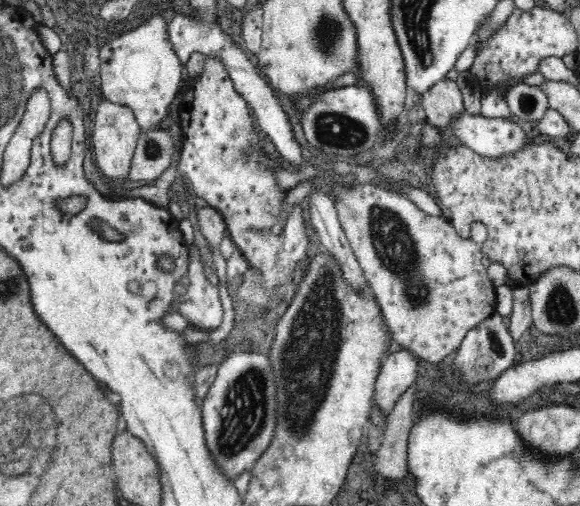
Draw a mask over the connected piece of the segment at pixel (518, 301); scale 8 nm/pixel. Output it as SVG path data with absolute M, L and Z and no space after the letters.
M510 285L513 292L513 311L511 318L507 320L509 334L513 337L513 343L530 329L532 323L532 307L530 304L530 289L525 285Z

